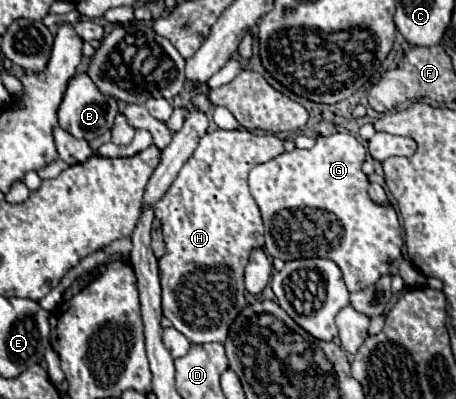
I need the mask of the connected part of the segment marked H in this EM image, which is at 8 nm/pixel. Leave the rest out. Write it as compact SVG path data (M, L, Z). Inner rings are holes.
M215 129L201 137L199 147L191 159L183 165L177 181L171 185L169 193L155 205L155 213L163 223L165 255L159 261L161 289L163 289L163 315L181 331L191 343L203 345L211 341L223 343L229 325L235 321L237 313L247 305L243 269L249 259L249 249L263 245L263 221L261 211L247 187L247 175L257 163L265 163L283 153L283 141L271 133L255 135L247 129L223 131Z

